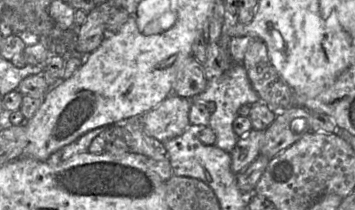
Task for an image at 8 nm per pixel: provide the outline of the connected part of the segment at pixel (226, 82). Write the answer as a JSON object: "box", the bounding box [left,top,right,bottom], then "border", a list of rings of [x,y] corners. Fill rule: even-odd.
{"box":[189,63,260,154],"border":[[[234,63],[221,76],[208,80],[206,89],[202,93],[194,96],[189,100],[191,103],[215,103],[216,108],[211,114],[209,127],[212,128],[216,134],[215,145],[230,154],[237,141],[239,140],[239,137],[233,130],[233,122],[238,116],[238,109],[244,104],[252,105],[260,101],[260,97],[253,89],[247,75],[247,71],[242,63]]]}

